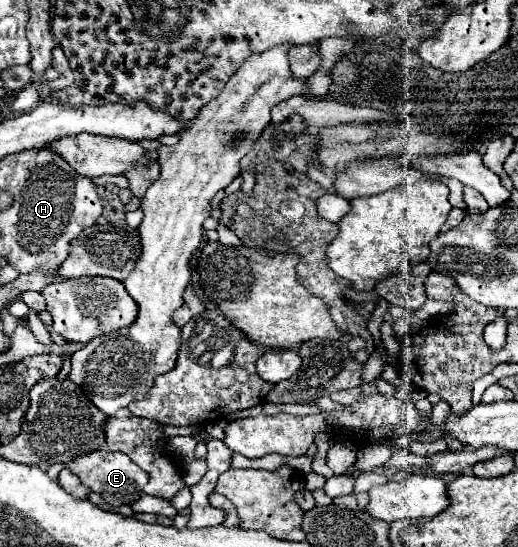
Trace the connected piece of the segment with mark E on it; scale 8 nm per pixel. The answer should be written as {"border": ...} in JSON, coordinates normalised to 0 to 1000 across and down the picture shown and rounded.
{"border":[[[185,823],[178,830],[147,834],[135,845],[127,845],[127,856],[139,867],[147,867],[178,899],[185,899],[201,914],[208,914],[208,921],[216,921],[216,925],[263,918],[274,907],[274,892],[282,888],[282,878],[286,878],[286,867],[270,852],[251,845],[251,837],[243,830],[212,826],[212,823]]]}

